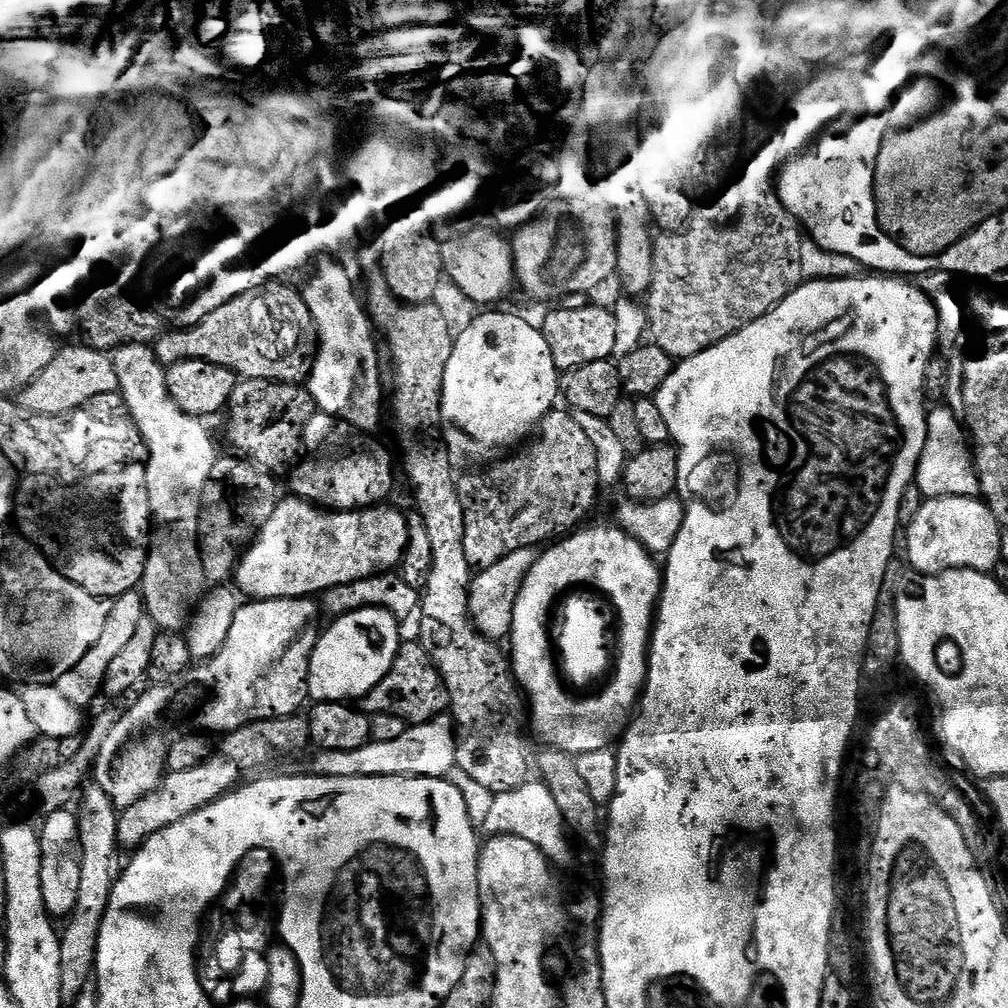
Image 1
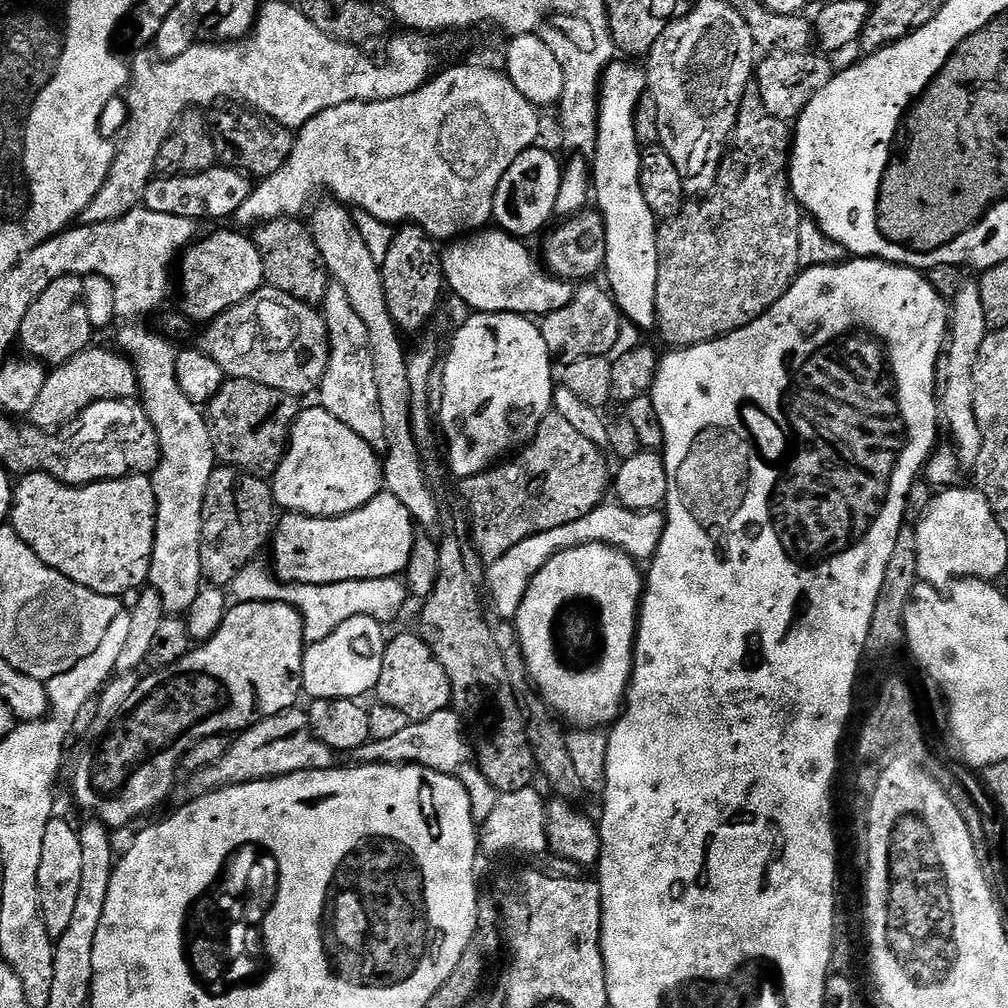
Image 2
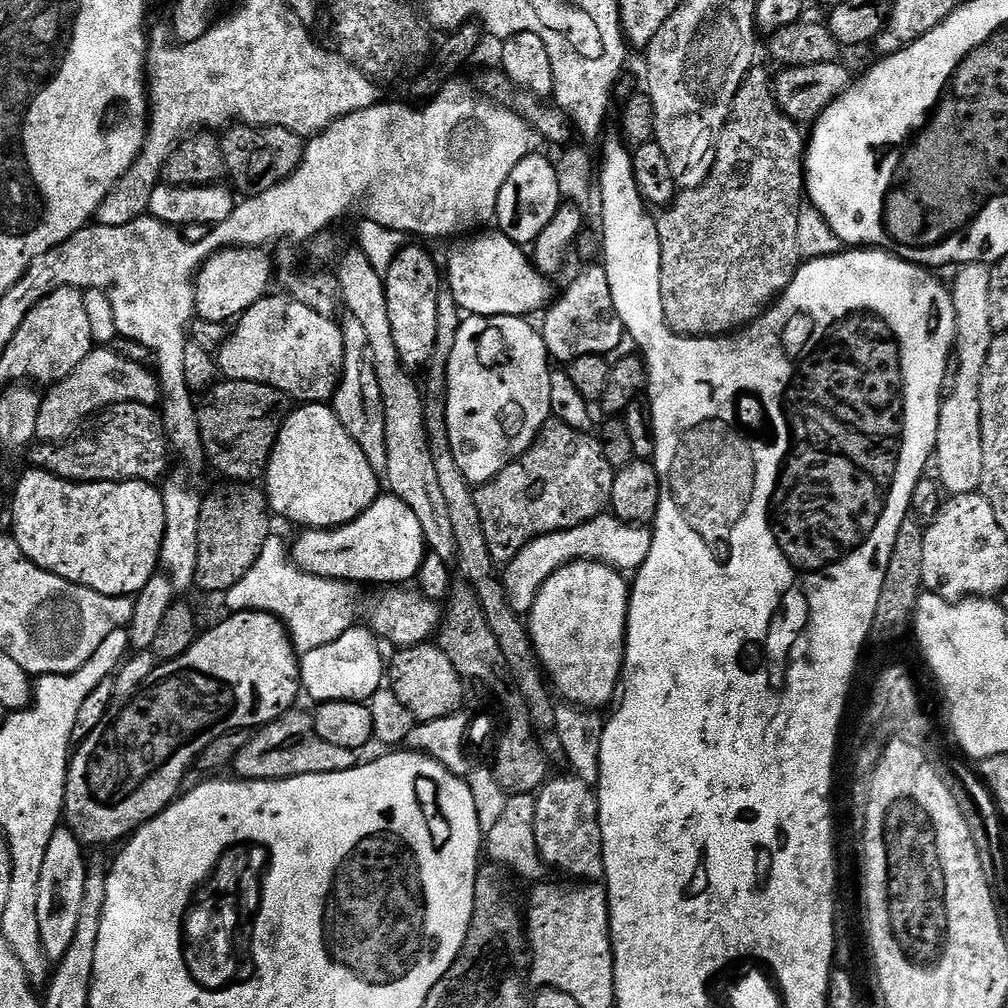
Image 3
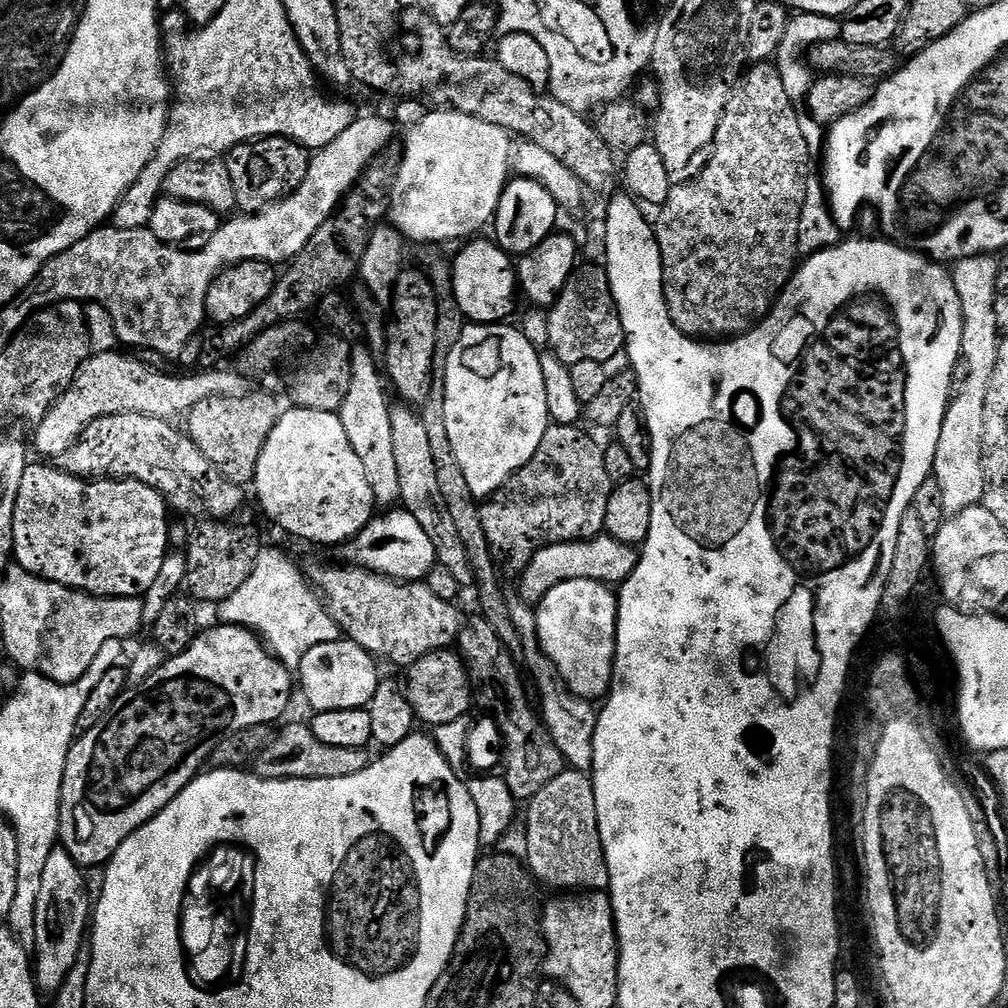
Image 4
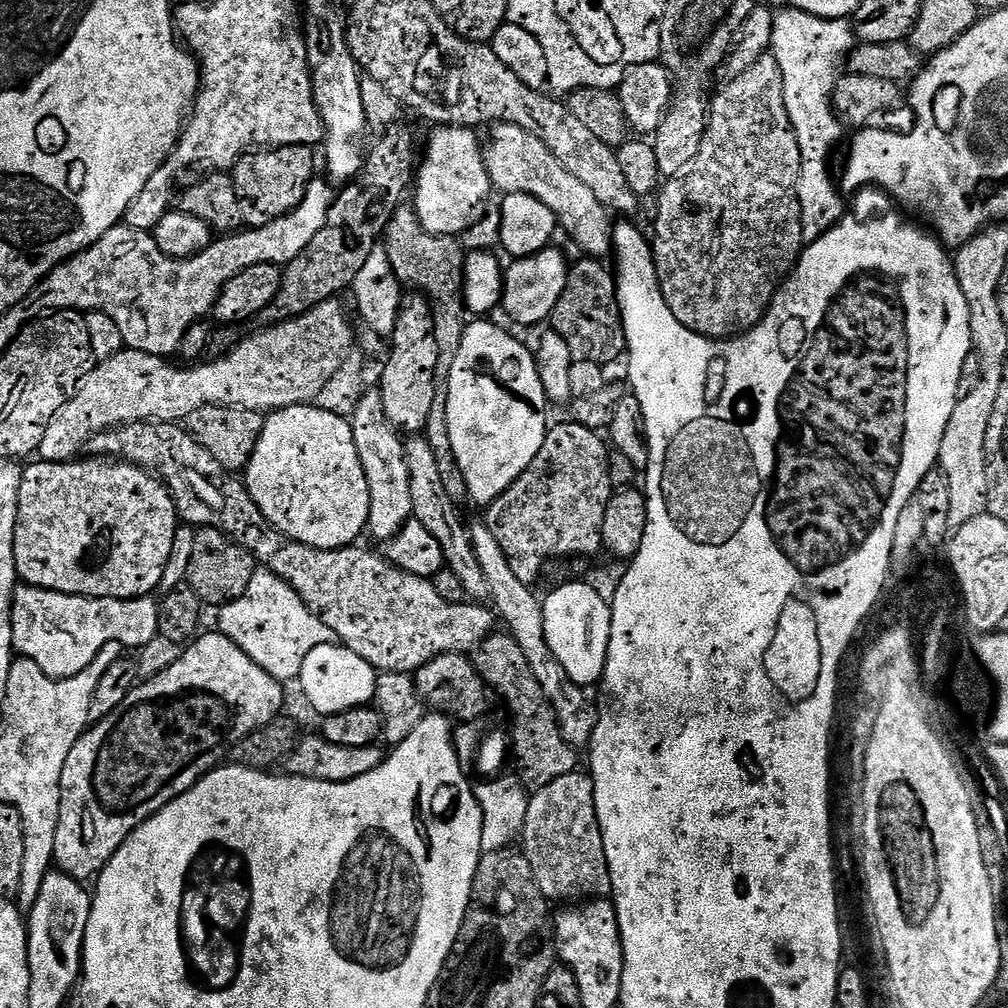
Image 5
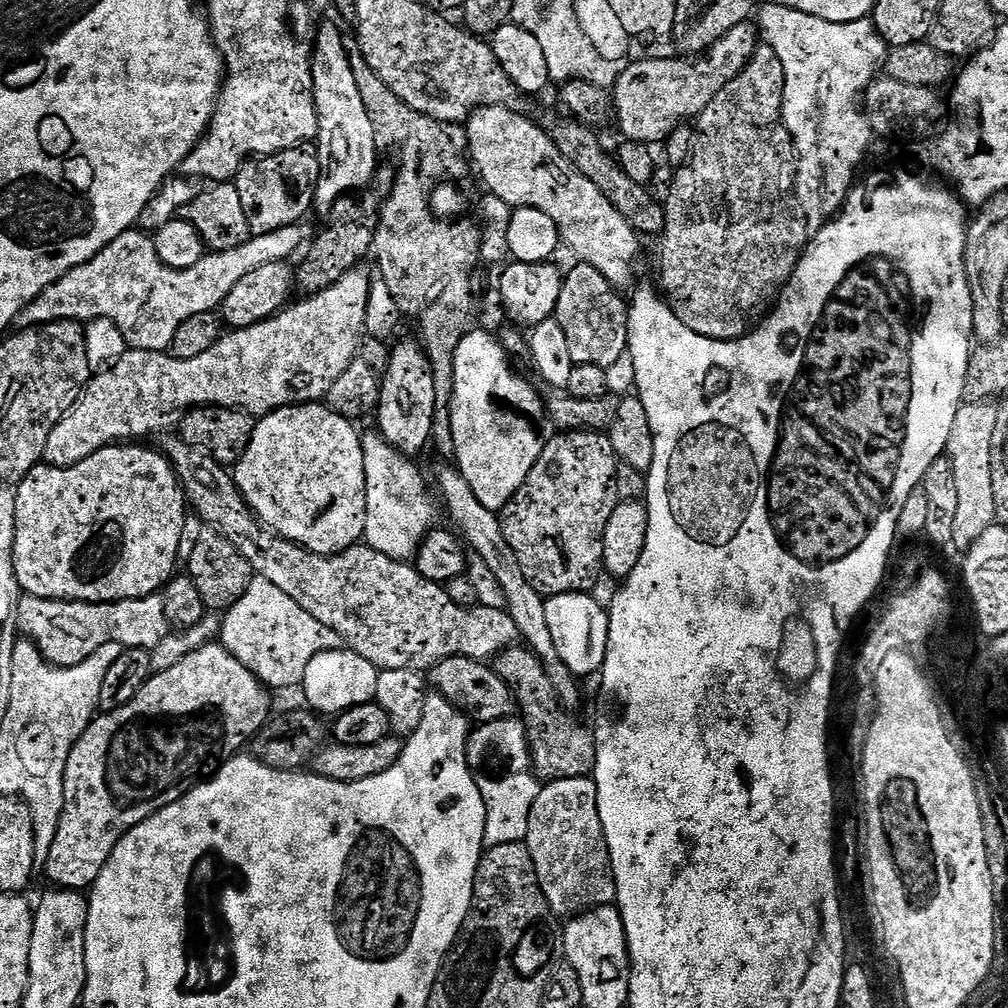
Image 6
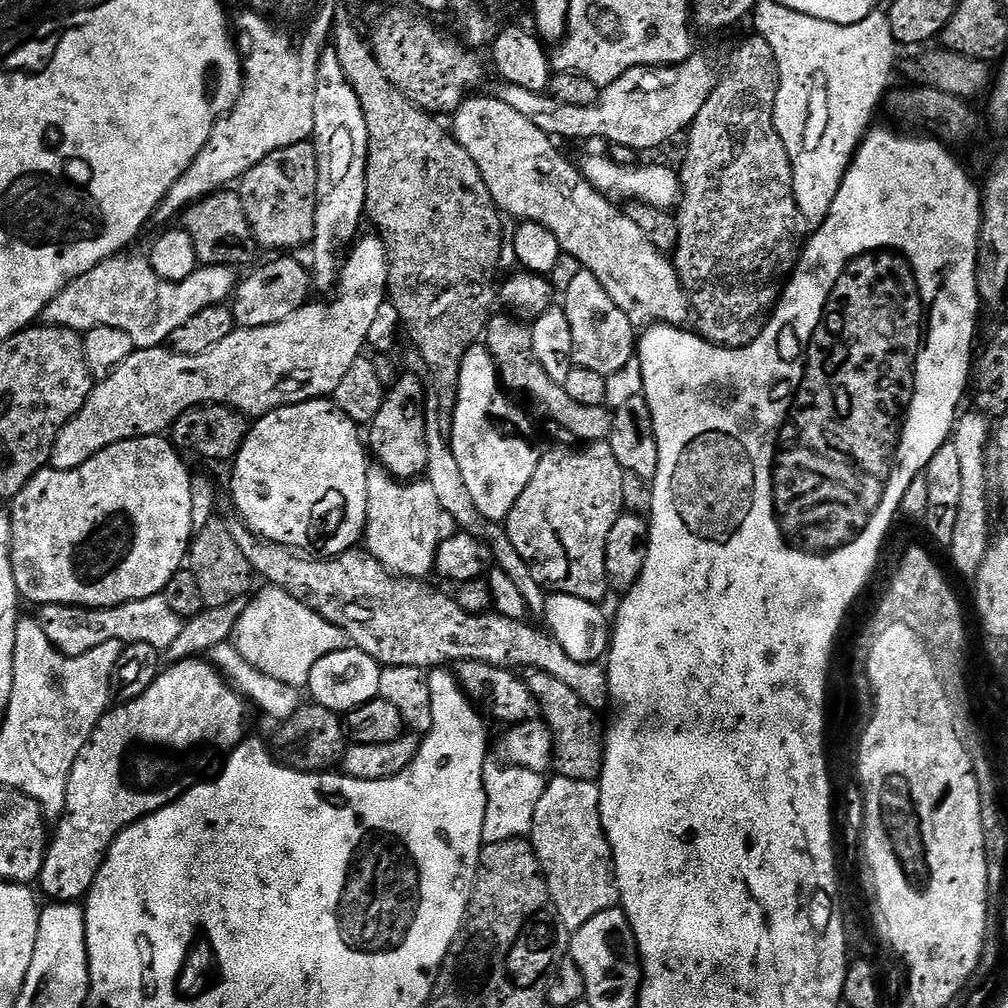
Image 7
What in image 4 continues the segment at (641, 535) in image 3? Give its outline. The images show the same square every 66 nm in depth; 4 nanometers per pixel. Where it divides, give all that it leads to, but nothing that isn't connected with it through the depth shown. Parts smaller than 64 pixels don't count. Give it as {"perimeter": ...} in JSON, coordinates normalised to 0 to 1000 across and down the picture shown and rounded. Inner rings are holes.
{"perimeter":[[[596,530],[588,532],[586,536],[566,536],[557,540],[543,540],[535,544],[528,557],[520,563],[516,575],[515,590],[525,599],[532,601],[540,594],[540,590],[550,581],[563,575],[581,573],[591,575],[594,579],[614,581],[622,575],[625,568],[631,563],[633,548],[628,541],[619,540],[608,532]]]}

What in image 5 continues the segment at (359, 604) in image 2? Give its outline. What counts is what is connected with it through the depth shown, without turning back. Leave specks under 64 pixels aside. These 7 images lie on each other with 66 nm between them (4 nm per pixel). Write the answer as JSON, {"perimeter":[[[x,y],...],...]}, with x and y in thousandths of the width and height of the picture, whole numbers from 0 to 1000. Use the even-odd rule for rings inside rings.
{"perimeter":[[[256,565],[252,573],[248,573],[248,581],[244,581],[244,589],[232,597],[221,600],[217,604],[217,626],[227,631],[234,640],[239,643],[264,669],[268,669],[273,675],[279,677],[293,676],[300,665],[300,657],[304,657],[304,649],[320,639],[334,638],[331,625],[323,621],[313,610],[304,602],[298,590],[280,573],[265,565]]]}

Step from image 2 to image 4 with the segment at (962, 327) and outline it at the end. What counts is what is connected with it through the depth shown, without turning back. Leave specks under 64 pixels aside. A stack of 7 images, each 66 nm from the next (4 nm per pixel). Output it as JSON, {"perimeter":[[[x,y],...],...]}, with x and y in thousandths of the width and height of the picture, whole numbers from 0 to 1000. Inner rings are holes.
{"perimeter":[[[987,253],[963,254],[947,259],[943,267],[944,279],[950,288],[954,304],[954,361],[960,364],[956,378],[951,378],[950,388],[943,394],[935,431],[931,431],[931,446],[925,467],[935,486],[938,513],[967,504],[976,495],[976,412],[978,391],[976,386],[976,337],[982,337],[982,321],[990,321],[988,314],[988,285],[992,275],[992,258]]]}

